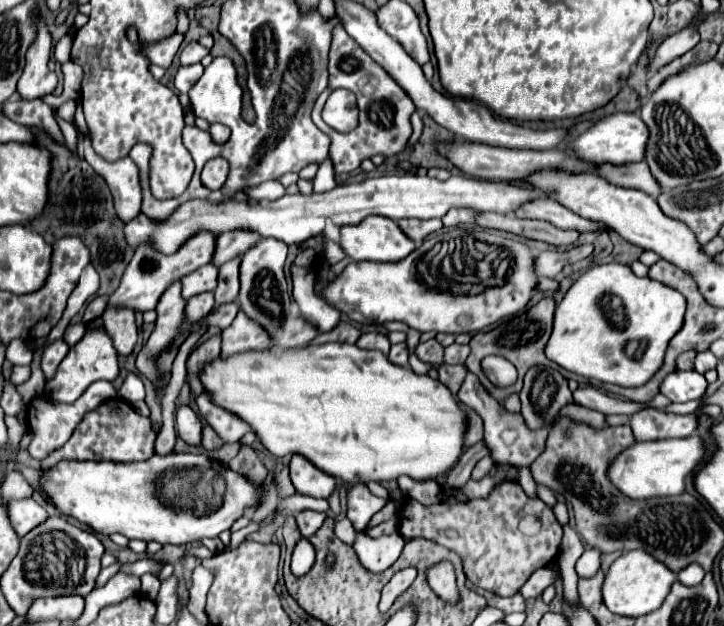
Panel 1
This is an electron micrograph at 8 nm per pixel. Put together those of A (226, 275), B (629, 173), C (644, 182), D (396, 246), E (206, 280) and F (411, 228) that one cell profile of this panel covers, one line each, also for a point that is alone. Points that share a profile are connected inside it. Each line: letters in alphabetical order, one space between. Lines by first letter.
A
B C
D
E
F

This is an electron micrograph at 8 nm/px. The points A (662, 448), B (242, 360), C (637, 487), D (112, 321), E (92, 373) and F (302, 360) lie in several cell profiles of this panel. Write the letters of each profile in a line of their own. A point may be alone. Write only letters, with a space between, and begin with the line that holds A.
A C
B F
D
E

